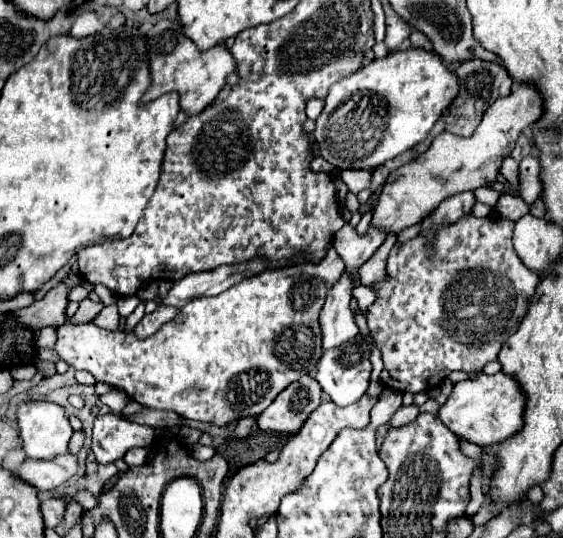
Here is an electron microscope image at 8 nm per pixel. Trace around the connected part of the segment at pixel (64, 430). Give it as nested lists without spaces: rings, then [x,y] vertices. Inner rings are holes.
[[[28,401],[18,407],[22,447],[32,459],[50,459],[68,453],[74,429],[64,407],[48,401]]]

